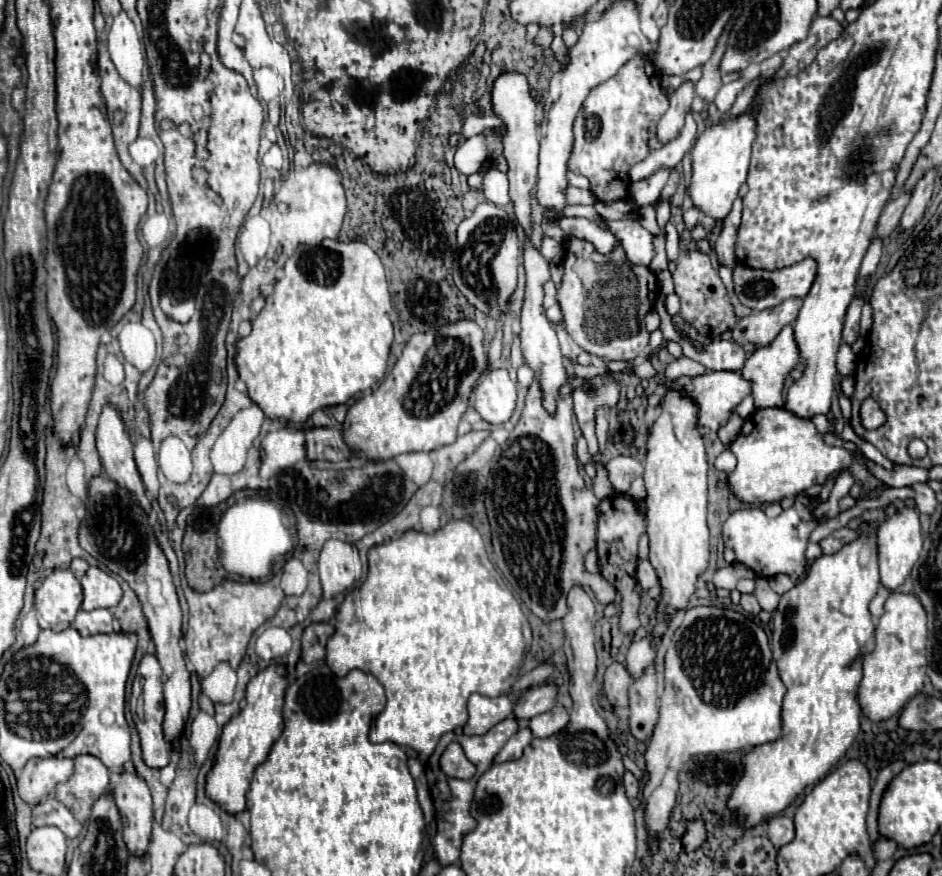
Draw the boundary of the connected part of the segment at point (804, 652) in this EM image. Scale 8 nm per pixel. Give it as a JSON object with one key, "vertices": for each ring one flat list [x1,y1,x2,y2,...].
{"vertices":[[862,522,856,540,844,544,836,554,816,558,800,582,780,598,780,604,772,614,772,654,780,678,788,688,782,706,782,738,756,746,744,756,744,776,728,802,738,818,744,820,744,826,758,826,766,822,768,816,782,812,806,790,806,786,822,780,856,740,860,730,858,686,862,680,862,656,874,648,874,622,868,606,878,588,876,528,870,522]]}

